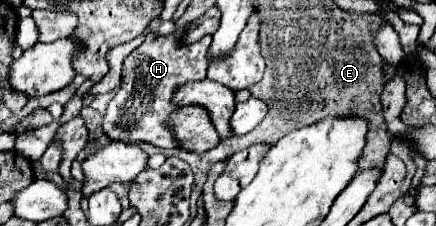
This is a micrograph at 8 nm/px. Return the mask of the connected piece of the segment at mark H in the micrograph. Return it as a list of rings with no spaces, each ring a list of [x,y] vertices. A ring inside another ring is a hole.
[[[187,26],[167,36],[149,32],[145,42],[125,58],[121,90],[117,90],[115,98],[109,102],[103,120],[103,130],[105,134],[109,134],[109,138],[121,142],[143,140],[161,148],[179,146],[175,132],[169,126],[171,114],[181,108],[173,102],[173,98],[183,84],[203,80],[207,76],[207,46],[211,44],[211,36],[205,36],[193,44],[183,44],[185,30]]]

